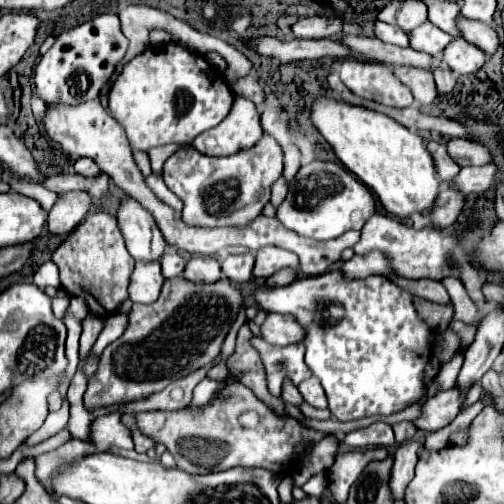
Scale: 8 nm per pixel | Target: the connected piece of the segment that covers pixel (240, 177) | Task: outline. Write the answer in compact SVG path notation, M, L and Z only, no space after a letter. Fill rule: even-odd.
M263 134L257 146L235 156L213 158L199 154L193 148L177 150L167 158L163 176L167 186L183 200L183 222L191 226L237 226L249 222L257 212L239 212L241 208L261 200L267 202L269 186L283 172L283 152L273 136Z

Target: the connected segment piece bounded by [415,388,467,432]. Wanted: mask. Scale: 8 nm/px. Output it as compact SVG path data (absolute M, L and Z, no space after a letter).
M459 388L445 390L433 398L427 398L423 404L423 414L415 422L415 426L425 432L435 432L445 428L461 412L465 398L467 398L467 392Z

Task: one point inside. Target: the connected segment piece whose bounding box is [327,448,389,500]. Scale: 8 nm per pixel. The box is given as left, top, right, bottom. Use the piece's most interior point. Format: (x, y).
(348, 465)

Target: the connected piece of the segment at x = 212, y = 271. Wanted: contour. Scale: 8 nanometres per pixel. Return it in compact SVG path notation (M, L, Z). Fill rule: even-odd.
M193 256L183 272L183 278L189 282L197 282L197 284L205 284L205 282L217 282L223 278L219 262L215 258L201 258L201 256Z

